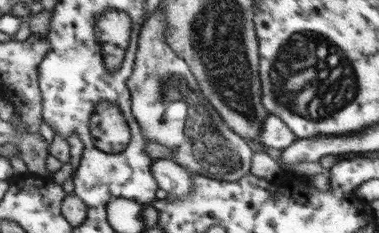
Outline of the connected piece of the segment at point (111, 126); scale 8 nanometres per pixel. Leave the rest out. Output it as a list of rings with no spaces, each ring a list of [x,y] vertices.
[[[101,100],[95,106],[89,130],[92,143],[107,155],[118,155],[130,142],[130,129],[120,107],[111,101]]]

